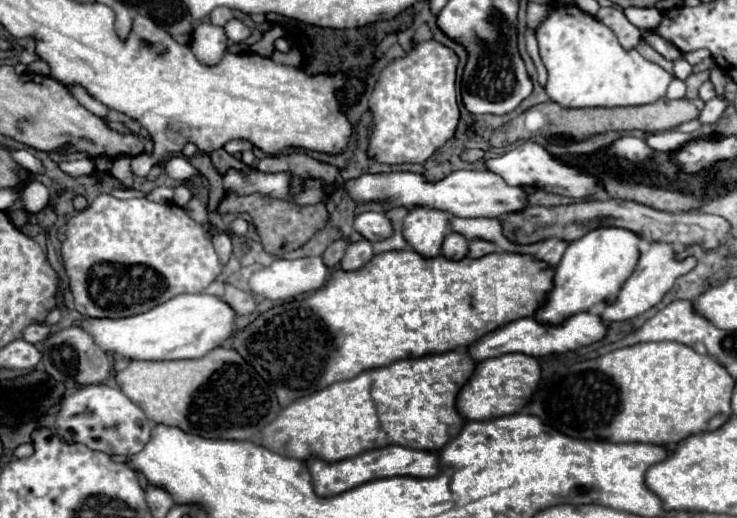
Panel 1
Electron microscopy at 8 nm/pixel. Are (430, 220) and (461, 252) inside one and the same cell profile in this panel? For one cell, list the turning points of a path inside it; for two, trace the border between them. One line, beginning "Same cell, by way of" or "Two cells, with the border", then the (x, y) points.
Two cells, with the border (442, 255), (443, 240), (445, 239), (445, 236), (447, 236), (448, 233), (450, 233), (450, 231)

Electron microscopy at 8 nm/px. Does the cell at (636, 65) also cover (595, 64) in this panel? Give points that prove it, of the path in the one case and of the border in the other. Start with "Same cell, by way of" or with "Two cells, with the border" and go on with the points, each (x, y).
Same cell, by way of (616, 69)

